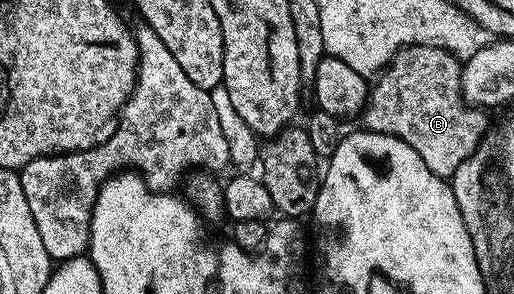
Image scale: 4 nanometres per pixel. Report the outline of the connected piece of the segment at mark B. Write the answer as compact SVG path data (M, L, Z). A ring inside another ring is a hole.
M406 45L404 48L396 52L396 56L393 57L392 62L388 65L388 68L383 70L379 74L376 85L375 83L371 86L368 94L368 101L362 111L362 118L364 117L363 125L371 133L382 133L388 134L391 137L398 137L402 139L404 143L409 143L410 147L413 147L414 151L418 152L421 156L423 163L430 170L438 174L439 177L450 179L454 173L461 165L461 163L469 157L470 154L479 145L479 140L487 132L488 123L486 123L485 113L481 108L477 106L470 106L466 104L464 97L461 95L460 89L460 71L462 65L461 62L454 56L453 53L446 52L445 49L439 49L438 47L430 47L429 45Z

